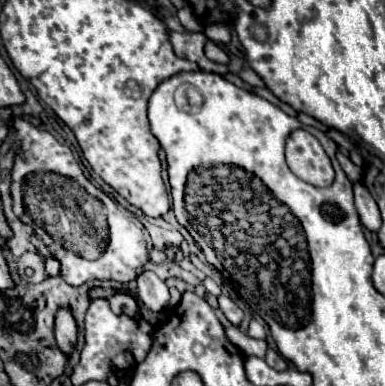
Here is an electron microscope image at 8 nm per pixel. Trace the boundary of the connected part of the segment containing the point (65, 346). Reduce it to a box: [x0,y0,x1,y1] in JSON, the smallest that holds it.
[55,309,77,355]

